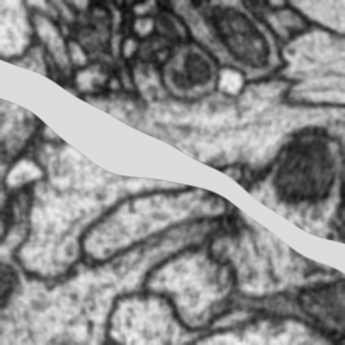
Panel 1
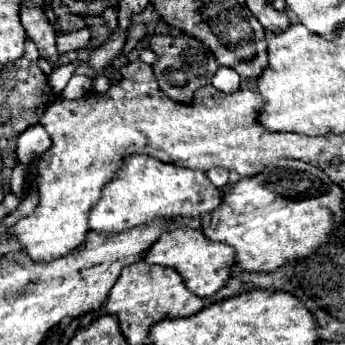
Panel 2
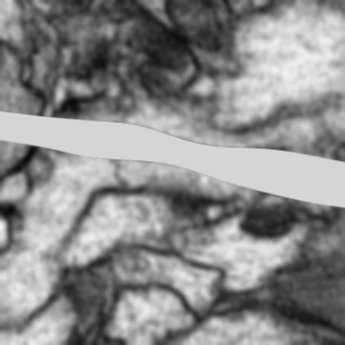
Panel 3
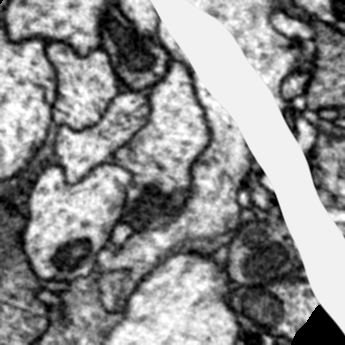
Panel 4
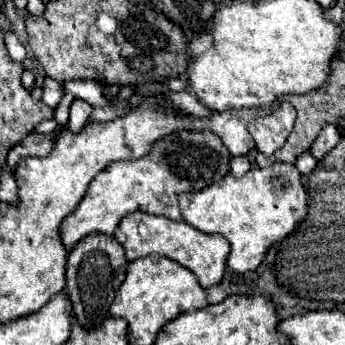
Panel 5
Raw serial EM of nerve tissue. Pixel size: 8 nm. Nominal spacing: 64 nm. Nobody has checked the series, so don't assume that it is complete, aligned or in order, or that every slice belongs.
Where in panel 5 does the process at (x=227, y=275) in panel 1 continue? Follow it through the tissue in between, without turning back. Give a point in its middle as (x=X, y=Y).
(x=142, y=235)

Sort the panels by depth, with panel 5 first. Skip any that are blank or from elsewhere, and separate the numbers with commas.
5, 4, 3, 2, 1

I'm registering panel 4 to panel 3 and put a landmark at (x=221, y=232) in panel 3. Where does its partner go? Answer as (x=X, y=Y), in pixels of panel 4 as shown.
(x=101, y=222)

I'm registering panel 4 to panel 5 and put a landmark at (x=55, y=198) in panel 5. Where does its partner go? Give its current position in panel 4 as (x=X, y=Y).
(x=257, y=52)

